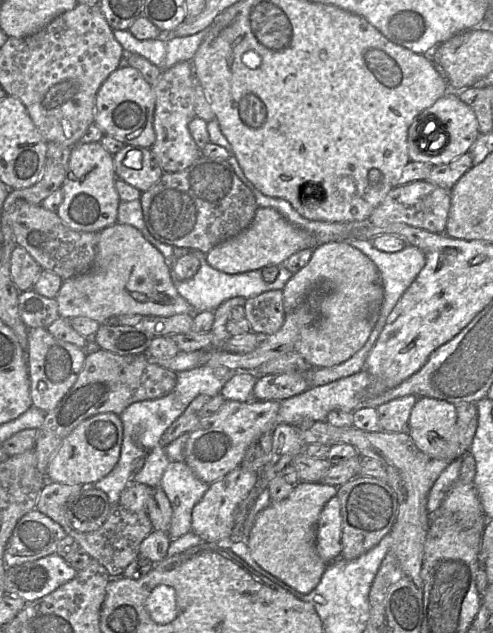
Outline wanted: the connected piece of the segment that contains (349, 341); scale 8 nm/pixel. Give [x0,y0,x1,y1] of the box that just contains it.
[283,242,384,368]

